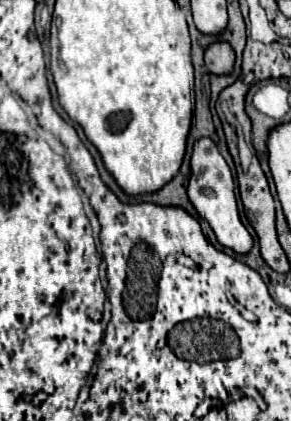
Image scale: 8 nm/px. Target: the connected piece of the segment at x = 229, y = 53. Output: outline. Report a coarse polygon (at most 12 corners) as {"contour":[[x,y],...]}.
{"contour":[[213,43],[205,65],[213,75],[229,75],[235,51],[229,43]]}

